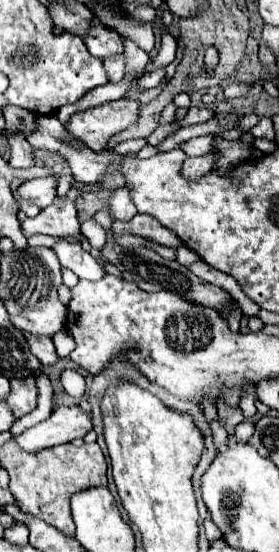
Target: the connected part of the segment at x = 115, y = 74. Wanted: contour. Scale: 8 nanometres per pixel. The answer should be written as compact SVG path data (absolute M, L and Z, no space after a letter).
M118 54L116 58L106 58L104 68L110 76L110 82L120 82L122 76L124 76L124 56Z

